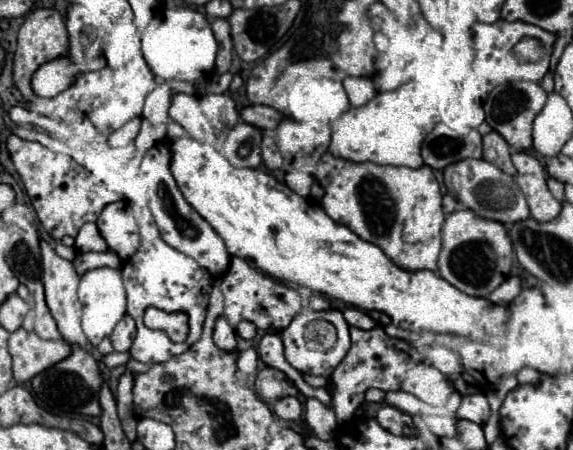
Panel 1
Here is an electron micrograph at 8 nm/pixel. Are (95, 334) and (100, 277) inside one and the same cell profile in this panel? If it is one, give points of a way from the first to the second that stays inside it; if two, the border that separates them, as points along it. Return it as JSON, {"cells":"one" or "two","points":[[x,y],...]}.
{"cells":"one","points":[[96,306]]}

